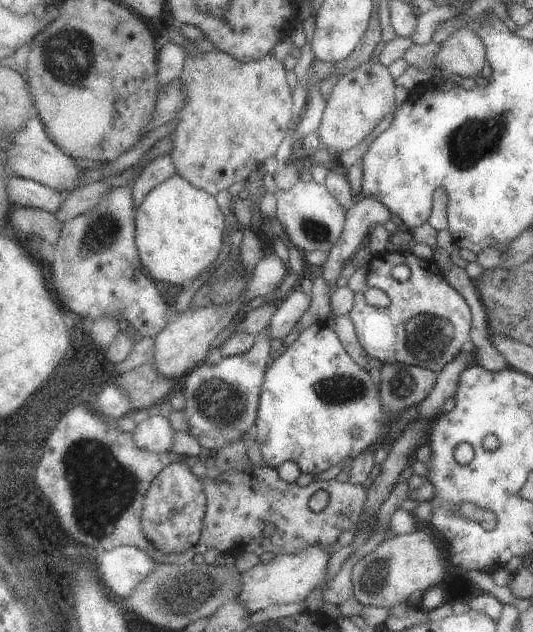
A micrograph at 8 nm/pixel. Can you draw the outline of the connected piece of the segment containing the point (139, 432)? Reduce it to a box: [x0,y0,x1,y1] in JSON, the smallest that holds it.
[131,415,175,453]

